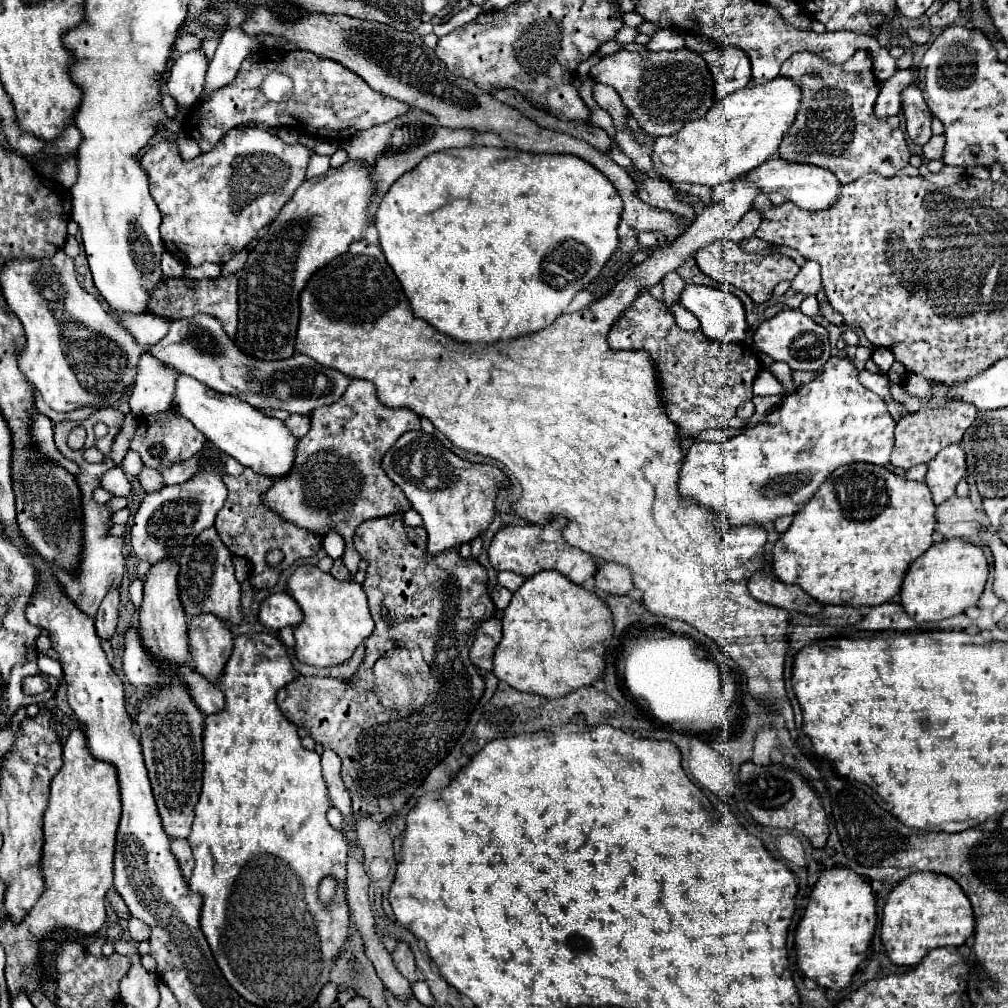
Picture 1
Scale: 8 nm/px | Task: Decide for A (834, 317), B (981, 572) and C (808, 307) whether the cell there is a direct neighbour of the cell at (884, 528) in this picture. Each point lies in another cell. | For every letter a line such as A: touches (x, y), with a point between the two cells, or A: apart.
A: apart
B: touches (912, 564)
C: apart

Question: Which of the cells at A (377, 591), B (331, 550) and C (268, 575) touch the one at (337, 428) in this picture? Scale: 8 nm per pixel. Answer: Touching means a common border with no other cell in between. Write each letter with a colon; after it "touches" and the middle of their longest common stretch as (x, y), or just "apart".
A: touches (366, 520)
B: touches (340, 535)
C: touches (283, 516)

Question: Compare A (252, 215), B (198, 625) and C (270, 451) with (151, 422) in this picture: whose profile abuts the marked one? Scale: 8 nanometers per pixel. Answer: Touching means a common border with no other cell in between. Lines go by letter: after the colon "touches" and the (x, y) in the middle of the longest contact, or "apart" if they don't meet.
A: apart
B: apart
C: touches (192, 423)

